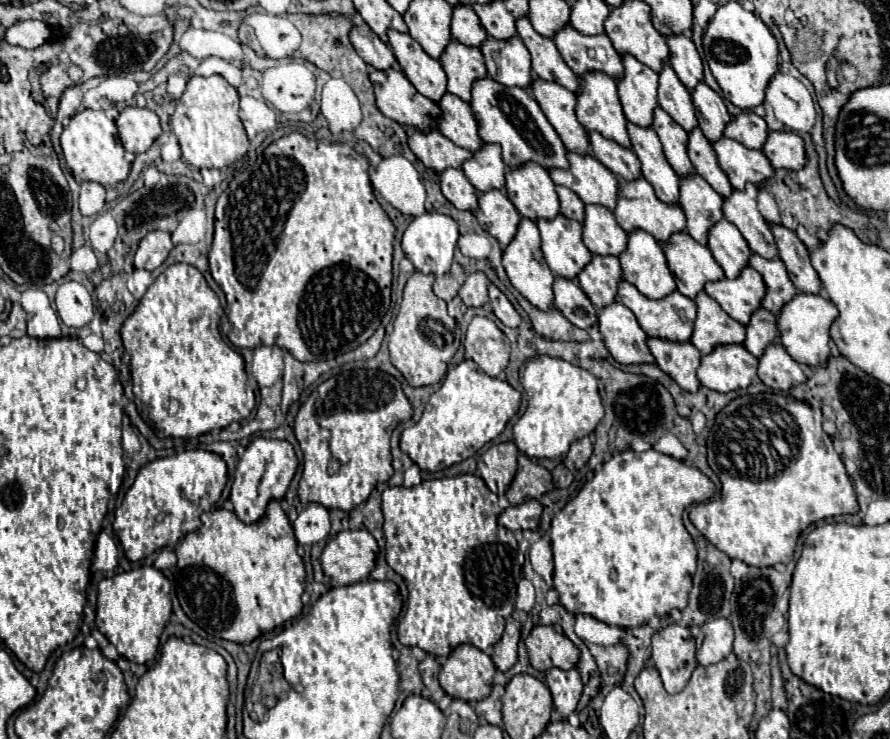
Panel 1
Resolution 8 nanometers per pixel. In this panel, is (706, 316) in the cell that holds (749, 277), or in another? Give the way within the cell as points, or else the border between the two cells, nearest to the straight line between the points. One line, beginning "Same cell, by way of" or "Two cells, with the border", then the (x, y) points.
Two cells, with the border (704, 291), (722, 307), (722, 310), (730, 318), (740, 322), (745, 327)

